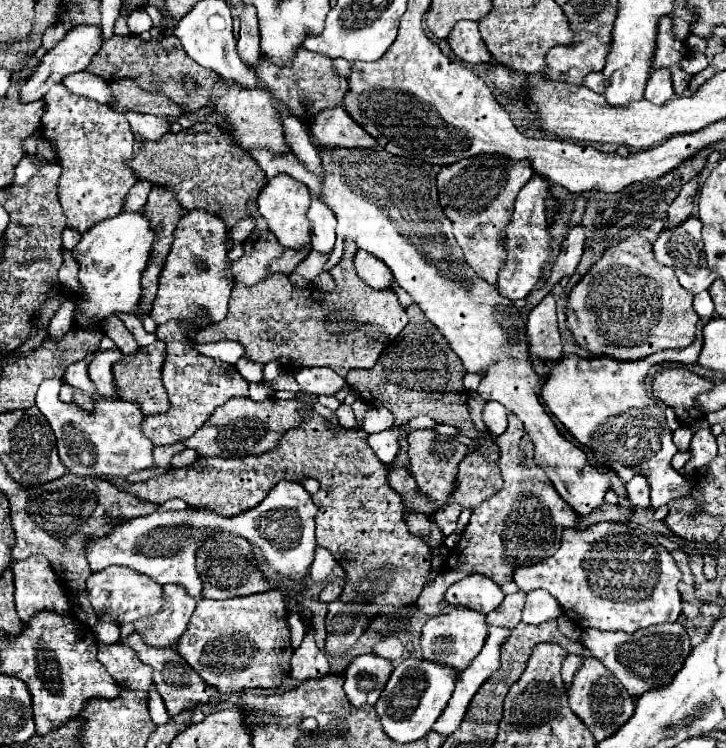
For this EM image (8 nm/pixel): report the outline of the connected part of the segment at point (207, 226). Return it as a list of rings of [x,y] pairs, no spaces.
[[[203,209],[187,211],[175,229],[175,241],[159,277],[159,291],[151,309],[153,321],[161,325],[169,319],[193,319],[201,307],[209,311],[213,321],[221,321],[227,315],[227,303],[233,289],[227,251],[225,223]]]

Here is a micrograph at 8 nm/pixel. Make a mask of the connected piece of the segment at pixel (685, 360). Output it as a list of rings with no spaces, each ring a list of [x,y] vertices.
[[[699,321],[695,345],[685,349],[665,349],[645,357],[641,361],[621,363],[611,357],[565,357],[557,367],[553,367],[547,383],[541,389],[541,397],[549,411],[569,429],[569,433],[589,447],[597,461],[611,467],[627,483],[637,471],[649,475],[651,481],[651,505],[657,509],[669,505],[669,501],[687,497],[693,493],[696,479],[685,479],[678,471],[671,469],[671,457],[677,447],[671,441],[671,429],[667,427],[665,413],[655,399],[649,399],[645,389],[647,373],[653,365],[675,361],[683,365],[693,365],[701,353],[701,329],[707,321]]]

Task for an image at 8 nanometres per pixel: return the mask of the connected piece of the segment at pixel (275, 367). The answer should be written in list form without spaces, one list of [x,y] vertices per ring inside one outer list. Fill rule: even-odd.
[[[267,363],[267,365],[263,365],[265,369],[263,369],[263,385],[271,385],[277,377],[279,377],[279,373],[281,373],[281,367],[279,367],[279,363]]]

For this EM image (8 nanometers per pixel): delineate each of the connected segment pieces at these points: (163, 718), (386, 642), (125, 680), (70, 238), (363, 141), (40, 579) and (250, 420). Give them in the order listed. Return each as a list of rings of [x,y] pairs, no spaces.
[[[149,691],[147,693],[147,701],[149,701],[149,713],[151,713],[155,725],[165,725],[171,717],[167,713],[167,707],[165,707],[161,695],[157,691]]]
[[[385,637],[381,639],[379,643],[375,643],[375,647],[371,649],[375,655],[383,657],[383,659],[389,659],[389,661],[395,661],[399,657],[405,655],[405,645],[399,643],[397,637]]]
[[[113,643],[113,645],[99,645],[97,659],[107,669],[107,673],[117,681],[119,687],[135,689],[135,691],[149,691],[151,681],[151,667],[139,661],[135,649]]]
[[[65,229],[63,231],[63,247],[67,249],[67,251],[75,251],[75,245],[79,243],[79,233],[75,231],[75,229]]]
[[[335,105],[331,109],[323,109],[309,123],[311,135],[321,145],[345,147],[345,149],[375,149],[379,143],[343,109],[343,105]]]
[[[45,557],[15,561],[15,607],[22,622],[31,621],[35,613],[47,609],[55,613],[73,613],[71,603]]]
[[[233,397],[225,405],[217,407],[205,425],[195,431],[191,439],[185,441],[187,447],[197,449],[201,457],[245,457],[261,455],[275,449],[281,441],[281,435],[289,429],[295,429],[303,423],[301,409],[305,407],[303,399],[283,401],[283,399],[265,399],[261,403],[249,397]]]

